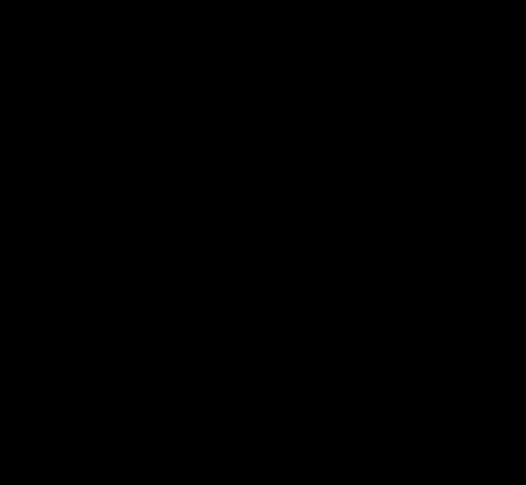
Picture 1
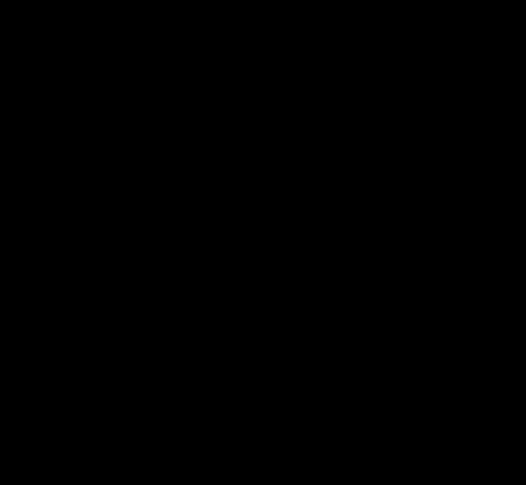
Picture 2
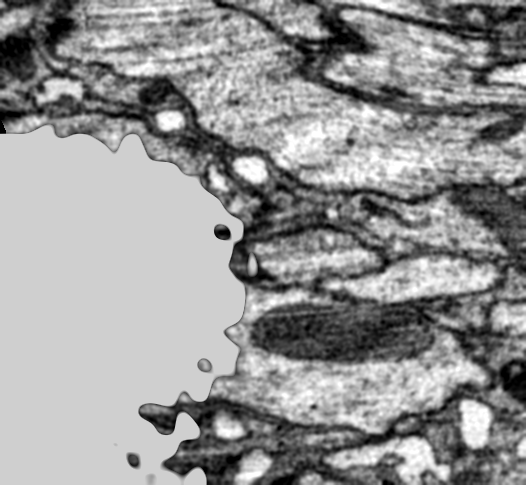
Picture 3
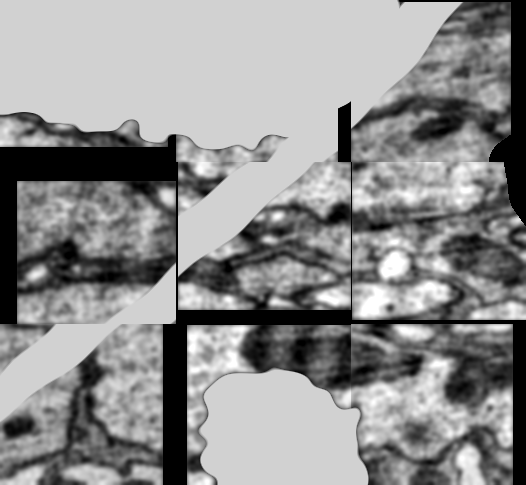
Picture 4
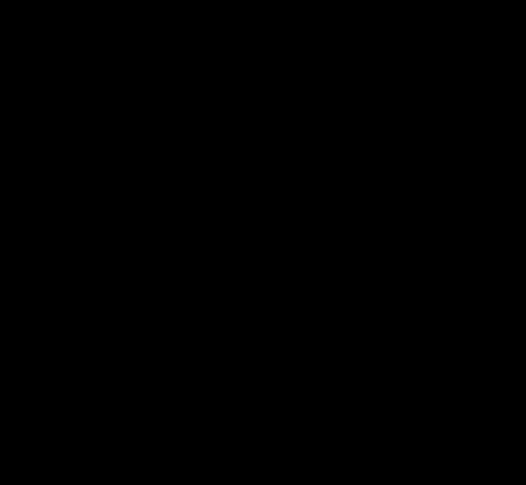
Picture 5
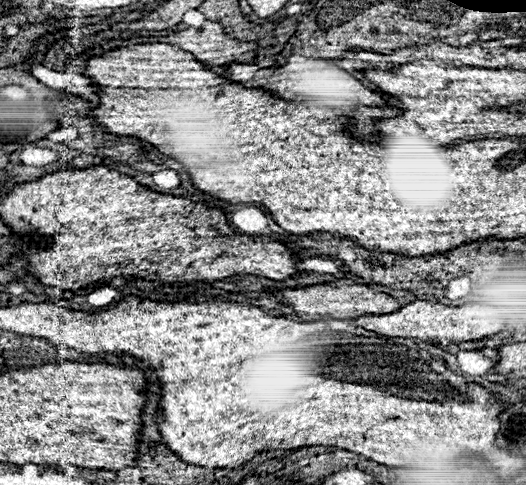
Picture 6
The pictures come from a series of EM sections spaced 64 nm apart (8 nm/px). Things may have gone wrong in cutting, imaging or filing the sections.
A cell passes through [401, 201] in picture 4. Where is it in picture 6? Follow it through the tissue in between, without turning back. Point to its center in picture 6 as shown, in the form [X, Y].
[296, 159]

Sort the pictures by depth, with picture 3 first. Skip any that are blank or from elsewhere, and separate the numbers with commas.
3, 6, 4

